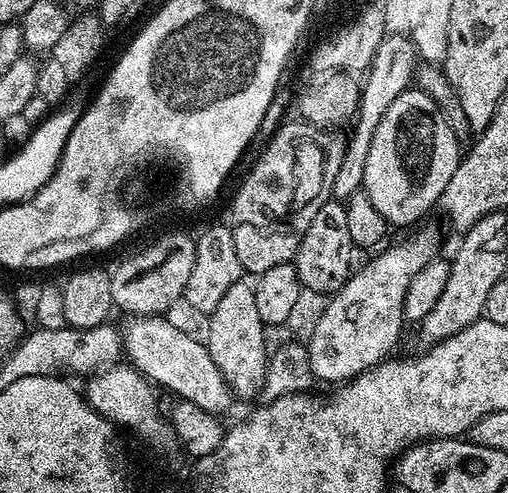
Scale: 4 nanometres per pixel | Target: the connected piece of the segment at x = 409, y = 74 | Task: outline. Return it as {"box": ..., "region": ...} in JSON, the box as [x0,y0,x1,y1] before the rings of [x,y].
{"box":[332,35,418,202],"region":[[[388,35],[378,46],[365,76],[367,80],[365,84],[363,82],[361,88],[357,114],[351,126],[353,132],[349,134],[346,141],[343,160],[340,162],[335,182],[332,183],[332,199],[346,202],[354,193],[362,189],[363,173],[366,170],[367,155],[375,130],[378,129],[379,122],[382,121],[383,114],[386,113],[388,106],[391,106],[391,102],[410,87],[416,73],[418,60],[416,48],[408,35]]]}

